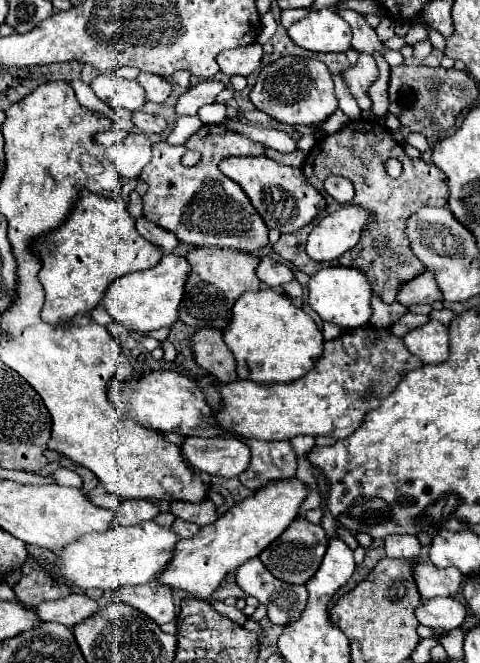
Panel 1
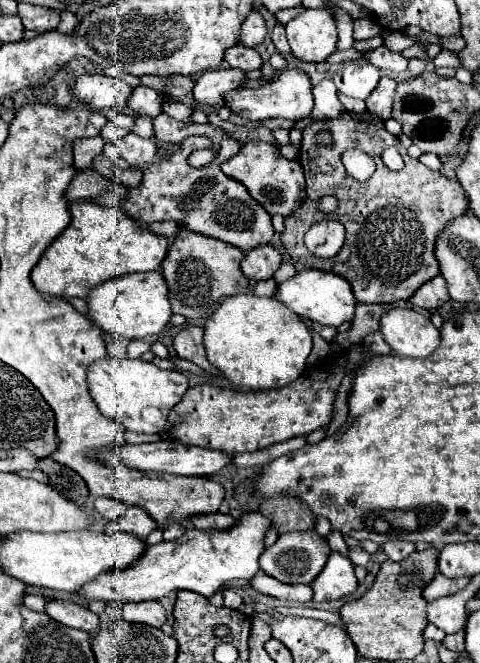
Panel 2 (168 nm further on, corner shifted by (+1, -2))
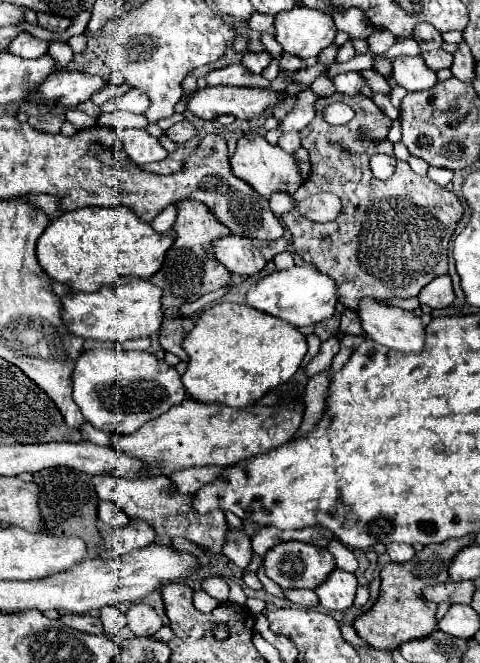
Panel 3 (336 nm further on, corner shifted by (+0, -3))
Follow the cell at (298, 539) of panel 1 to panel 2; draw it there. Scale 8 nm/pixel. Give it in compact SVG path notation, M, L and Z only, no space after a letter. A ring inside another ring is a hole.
M293 531L279 535L279 539L263 551L259 563L263 573L279 579L281 583L311 583L323 571L329 555L331 549L317 531Z

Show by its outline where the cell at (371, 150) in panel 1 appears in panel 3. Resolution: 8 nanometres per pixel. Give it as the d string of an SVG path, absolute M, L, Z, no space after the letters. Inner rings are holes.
M334 94L322 98L316 110L316 118L300 132L302 146L310 154L312 172L294 200L304 200L318 190L340 190L342 214L334 222L316 224L296 208L286 212L282 220L292 234L296 254L336 280L340 302L350 310L358 310L364 298L416 298L428 282L448 272L448 242L464 216L460 198L452 190L434 184L428 176L412 172L408 162L396 162L396 172L388 180L374 178L370 158L374 154L394 156L394 148L386 138L392 122L372 98ZM332 102L348 104L356 116L344 126L330 126L322 110ZM370 138L380 140L380 144L370 142ZM374 244L380 248L374 248Z

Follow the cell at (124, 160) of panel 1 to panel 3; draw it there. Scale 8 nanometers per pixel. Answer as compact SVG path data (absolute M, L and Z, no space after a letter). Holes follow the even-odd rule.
M140 128L120 130L120 140L124 144L128 158L134 164L158 162L168 156L168 152L158 144L158 140L154 136L150 136L146 130L140 130Z

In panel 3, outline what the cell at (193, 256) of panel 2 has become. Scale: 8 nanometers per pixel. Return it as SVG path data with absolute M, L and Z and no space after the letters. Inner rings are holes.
M180 202L178 204L178 220L174 226L176 240L166 252L164 266L152 276L152 282L162 288L162 306L164 308L180 308L186 302L194 302L200 296L214 292L218 288L226 288L232 284L230 270L216 260L212 240L218 240L220 236L230 236L228 228L220 224L204 204L196 202Z

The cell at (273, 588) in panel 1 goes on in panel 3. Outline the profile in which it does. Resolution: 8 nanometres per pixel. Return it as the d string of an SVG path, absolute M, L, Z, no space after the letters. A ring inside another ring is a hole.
M284 590L284 598L298 606L306 608L316 608L318 606L318 596L314 590Z

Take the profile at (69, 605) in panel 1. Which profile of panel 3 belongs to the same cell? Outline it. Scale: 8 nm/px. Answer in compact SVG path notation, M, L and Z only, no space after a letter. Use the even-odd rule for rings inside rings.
M62 614L60 616L60 622L70 626L70 628L76 628L76 630L82 630L86 634L100 634L104 628L102 628L102 622L96 614Z

